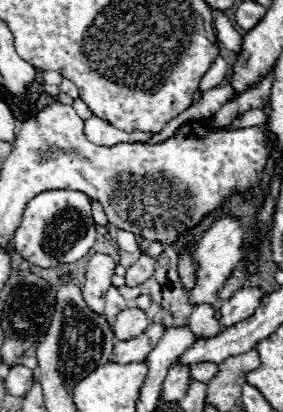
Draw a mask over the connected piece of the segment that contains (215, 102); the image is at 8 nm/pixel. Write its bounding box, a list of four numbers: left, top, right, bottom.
[149,82,235,144]

